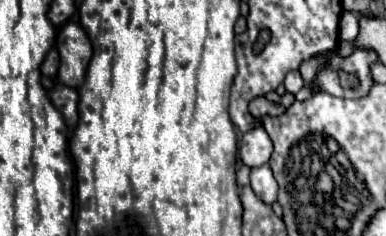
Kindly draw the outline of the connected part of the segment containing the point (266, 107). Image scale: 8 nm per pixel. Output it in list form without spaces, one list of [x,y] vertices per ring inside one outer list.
[[[255,98],[249,102],[249,112],[253,116],[281,116],[285,112],[285,108],[281,104],[269,102],[267,98]]]

